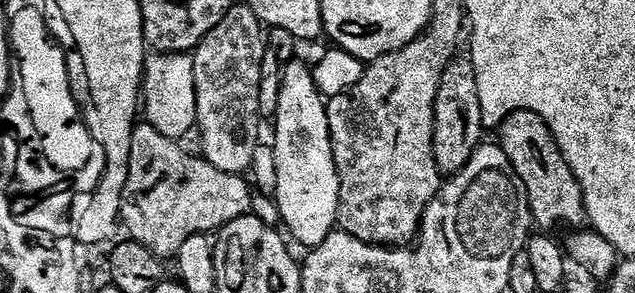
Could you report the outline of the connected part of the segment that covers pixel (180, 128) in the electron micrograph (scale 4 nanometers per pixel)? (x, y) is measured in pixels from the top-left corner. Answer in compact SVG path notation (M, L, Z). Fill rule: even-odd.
M151 52L146 55L143 67L143 85L141 87L141 106L147 110L146 121L161 136L183 140L187 133L196 129L195 113L197 96L195 95L195 60L190 53L165 54Z

